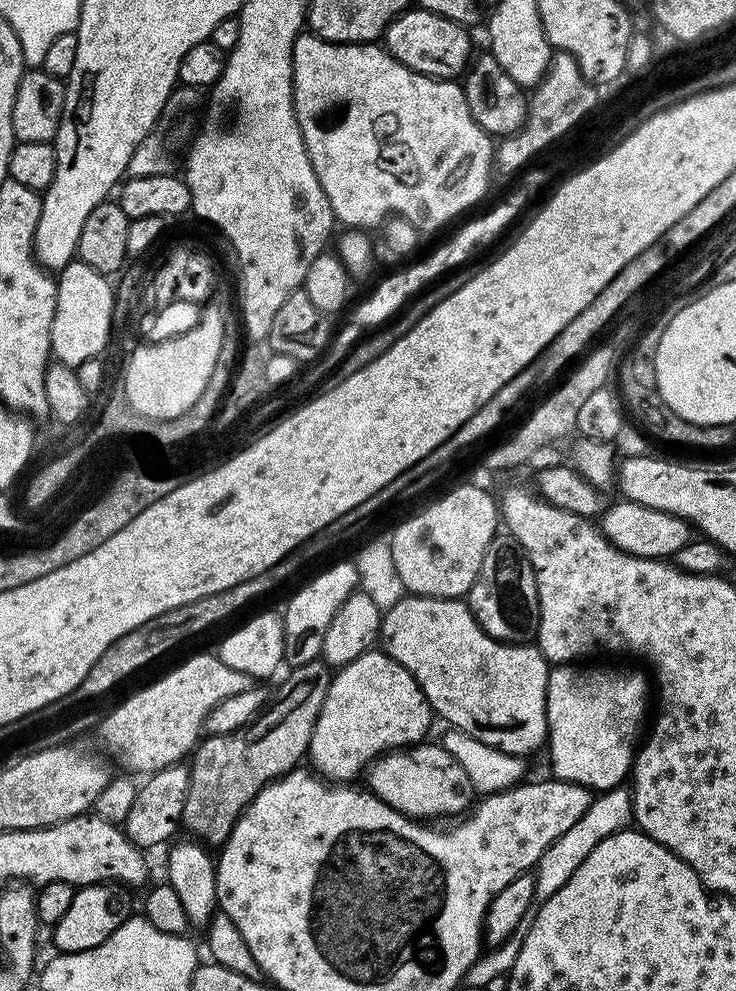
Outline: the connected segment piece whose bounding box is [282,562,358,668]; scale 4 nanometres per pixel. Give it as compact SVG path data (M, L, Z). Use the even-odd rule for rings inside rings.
M355 563L336 564L325 572L320 572L309 584L304 584L288 600L288 609L283 609L284 617L284 664L297 668L306 666L311 660L321 659L323 636L331 620L343 603L357 591L358 577Z

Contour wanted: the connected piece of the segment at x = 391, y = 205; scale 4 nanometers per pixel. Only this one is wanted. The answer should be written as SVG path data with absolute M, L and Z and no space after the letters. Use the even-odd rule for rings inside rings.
M301 34L294 42L294 54L292 55L292 97L294 98L294 110L296 117L300 123L300 129L304 131L304 145L308 151L310 162L314 166L314 174L318 174L318 182L322 182L322 190L326 190L326 198L330 202L330 210L333 217L337 221L340 220L352 230L369 230L368 228L379 229L384 221L390 216L401 216L410 222L414 222L414 226L419 228L421 233L428 234L428 232L436 232L443 224L451 222L455 216L463 214L467 208L472 208L484 195L488 192L488 183L492 180L492 172L494 173L494 140L487 132L482 130L482 126L478 126L478 122L474 122L474 118L470 114L470 106L466 106L466 98L464 97L464 89L455 79L438 80L434 76L423 76L414 70L410 70L406 66L402 66L402 62L398 62L390 53L388 49L381 46L379 43L373 42L370 44L335 44L329 40L324 40L320 36L313 36L311 34Z

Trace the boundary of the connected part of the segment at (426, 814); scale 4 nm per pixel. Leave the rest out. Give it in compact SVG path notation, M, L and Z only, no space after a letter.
M421 742L395 752L385 752L372 761L366 769L367 787L372 795L394 810L421 822L431 821L431 816L459 817L467 813L473 803L474 789L470 778L466 778L466 770L458 766L444 747L439 743L428 743Z

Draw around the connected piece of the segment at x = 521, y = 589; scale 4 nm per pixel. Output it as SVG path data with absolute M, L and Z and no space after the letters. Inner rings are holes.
M498 534L490 542L486 554L482 558L482 566L478 570L478 578L474 578L474 586L467 594L466 603L472 609L474 618L495 640L504 644L532 644L538 630L538 586L534 578L534 570L530 566L528 556L515 538L507 534Z

